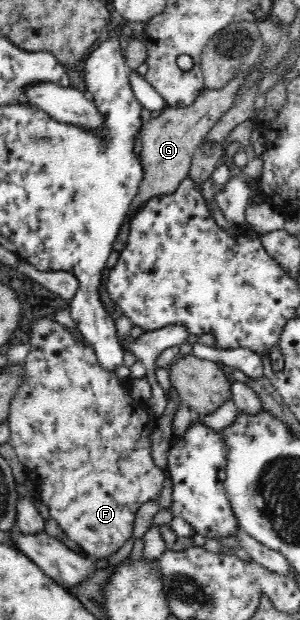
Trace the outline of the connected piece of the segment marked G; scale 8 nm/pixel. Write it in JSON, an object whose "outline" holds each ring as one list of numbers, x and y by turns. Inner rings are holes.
{"outline":[[252,66,246,73,240,73,221,90,207,90,201,93,201,96,190,107,174,108,166,107,161,111,157,118,143,121,141,130,141,162,144,166,144,180,140,184,140,190,135,196,130,206,126,221,112,245,113,251,119,253,125,247,129,233,129,218,143,205,147,200,160,194,172,194,180,186,180,182,187,178,191,163,197,148,205,139,205,134,218,122,221,114,234,104,234,98,244,82,244,77,254,70]]}

